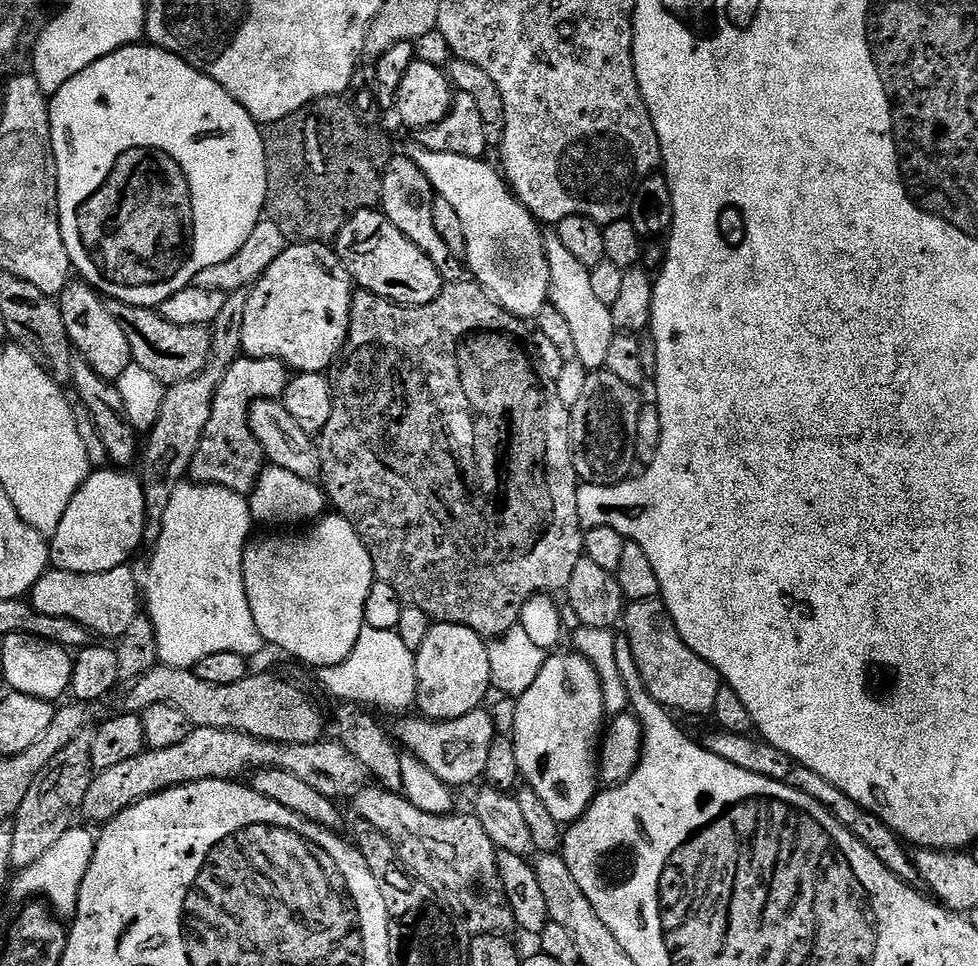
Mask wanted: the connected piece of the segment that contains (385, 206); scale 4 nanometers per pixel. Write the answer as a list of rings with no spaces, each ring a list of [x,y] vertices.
[[[396,154],[389,159],[388,168],[384,171],[384,189],[380,195],[380,204],[384,217],[392,223],[438,270],[441,281],[445,283],[456,283],[462,278],[466,264],[459,256],[453,256],[450,246],[442,242],[442,234],[438,234],[438,229],[434,227],[434,202],[436,201],[436,191],[430,186],[430,178],[422,174],[422,170],[406,154]]]

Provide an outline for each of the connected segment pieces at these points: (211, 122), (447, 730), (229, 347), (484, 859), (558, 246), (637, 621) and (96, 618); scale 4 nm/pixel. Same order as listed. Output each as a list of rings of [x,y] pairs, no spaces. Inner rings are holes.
[[[141,42],[120,48],[114,54],[106,54],[106,58],[98,58],[98,62],[74,74],[74,78],[70,78],[62,90],[54,93],[48,101],[48,113],[52,149],[58,166],[58,210],[62,242],[66,242],[68,256],[78,276],[80,272],[79,279],[91,284],[109,301],[121,300],[123,304],[132,304],[135,308],[159,309],[166,298],[189,287],[196,276],[202,274],[202,270],[218,266],[218,262],[226,262],[226,258],[234,258],[234,254],[242,250],[246,238],[250,238],[254,226],[258,226],[265,215],[266,150],[261,125],[225,88],[218,86],[218,82],[166,50]]]
[[[479,708],[462,718],[448,721],[425,720],[423,717],[414,716],[401,726],[400,736],[398,732],[399,741],[407,751],[419,758],[430,770],[433,770],[439,780],[447,784],[448,787],[461,788],[466,784],[475,783],[484,775],[487,755],[490,754],[493,738],[498,734],[498,728],[496,728],[493,718],[485,710]]]
[[[243,288],[229,295],[226,306],[218,313],[210,325],[212,333],[212,353],[208,364],[194,378],[171,385],[168,392],[159,401],[160,413],[152,431],[147,433],[146,443],[142,448],[142,464],[144,469],[138,475],[144,486],[146,498],[146,518],[148,525],[144,528],[143,543],[155,546],[164,529],[166,509],[170,506],[170,498],[174,490],[189,475],[192,459],[202,442],[202,434],[206,430],[206,422],[210,422],[210,410],[214,402],[214,394],[228,373],[228,367],[242,355],[242,325],[246,319],[246,302],[249,289]]]
[[[368,787],[353,795],[355,815],[390,838],[401,864],[438,894],[464,931],[472,936],[495,935],[515,925],[497,866],[498,850],[474,814],[428,814],[401,793]]]
[[[554,234],[545,235],[544,249],[548,255],[550,266],[550,297],[551,307],[557,308],[565,316],[574,338],[576,361],[589,370],[600,370],[608,363],[610,344],[618,335],[617,328],[611,318],[611,307],[603,304],[590,286],[590,270],[562,246],[560,239]]]
[[[633,600],[624,609],[622,632],[628,637],[627,655],[634,658],[646,690],[669,710],[681,708],[692,716],[709,715],[722,685],[720,676],[678,634],[663,600]]]
[[[121,566],[114,570],[106,570],[102,574],[74,574],[73,572],[49,570],[32,588],[30,603],[42,614],[57,616],[58,618],[70,618],[74,622],[86,626],[88,631],[97,637],[112,636],[112,638],[118,638],[122,634],[126,634],[130,622],[134,622],[134,618],[138,614],[139,608],[136,607],[141,607],[142,604],[142,596],[138,591],[137,573],[135,576],[130,569],[131,567]]]

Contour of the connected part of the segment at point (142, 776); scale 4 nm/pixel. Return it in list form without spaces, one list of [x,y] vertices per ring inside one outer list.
[[[193,727],[192,733],[178,742],[178,746],[157,752],[145,750],[134,758],[121,762],[119,766],[110,766],[110,770],[95,773],[90,782],[90,790],[86,790],[82,816],[83,819],[93,820],[96,826],[103,826],[122,814],[122,810],[156,792],[165,792],[168,788],[203,780],[244,778],[258,768],[286,770],[302,778],[302,782],[314,786],[314,790],[326,794],[326,798],[339,801],[340,796],[353,795],[365,783],[368,775],[361,763],[340,743],[324,743],[275,744],[269,740],[259,740],[245,732],[236,732],[232,728]]]

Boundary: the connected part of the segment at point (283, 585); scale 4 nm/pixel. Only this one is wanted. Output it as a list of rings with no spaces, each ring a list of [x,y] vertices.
[[[328,514],[307,530],[297,532],[300,532],[297,536],[253,539],[244,549],[242,578],[250,602],[250,614],[254,614],[254,626],[258,626],[262,638],[271,647],[273,644],[289,652],[294,659],[313,664],[313,669],[319,670],[343,663],[358,642],[360,631],[365,627],[366,594],[370,594],[374,582],[372,559],[362,538],[358,538],[354,526],[350,526],[345,516]]]

